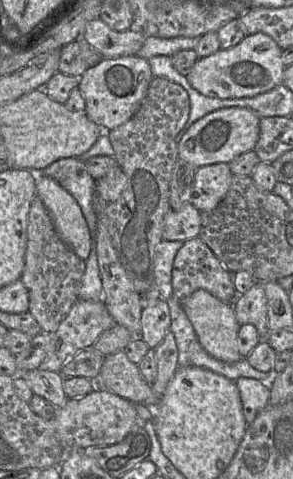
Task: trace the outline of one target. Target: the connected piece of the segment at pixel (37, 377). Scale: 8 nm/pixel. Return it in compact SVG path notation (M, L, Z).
M37 368L28 372L21 372L29 388L35 395L39 395L56 408L64 406L68 397L63 390L64 377L60 372L46 371Z

